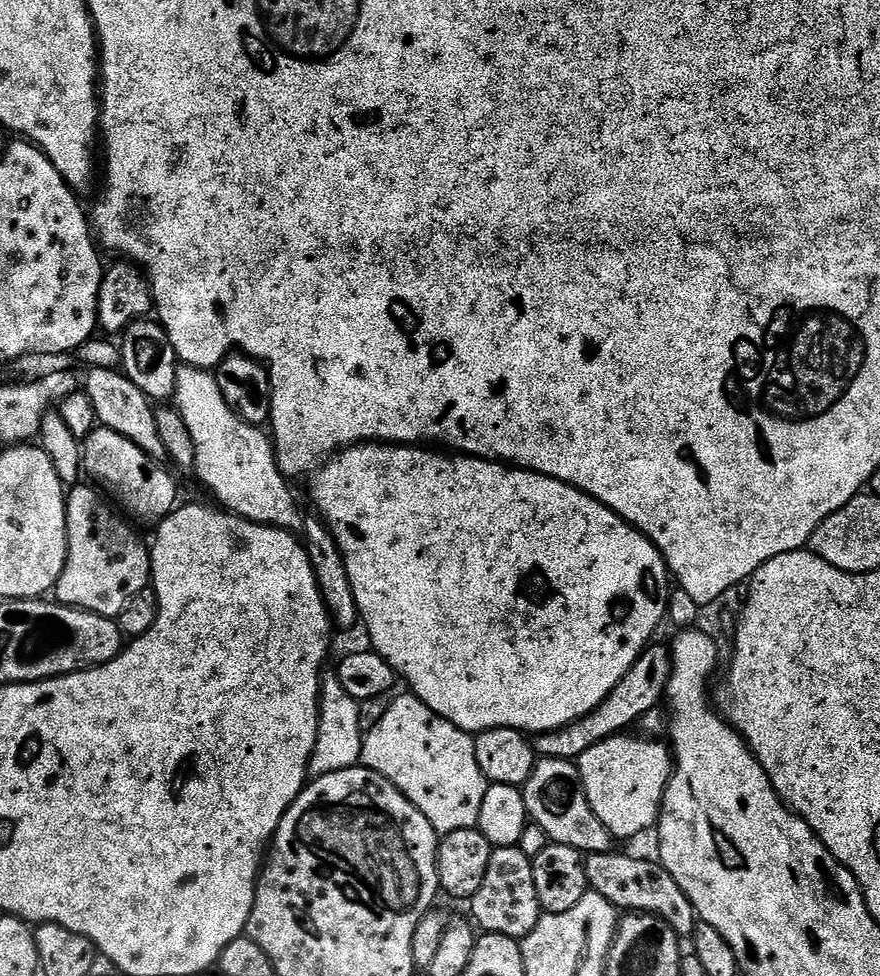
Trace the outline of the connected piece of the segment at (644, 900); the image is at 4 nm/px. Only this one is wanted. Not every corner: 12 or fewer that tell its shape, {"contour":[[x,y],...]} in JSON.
{"contour":[[589,855],[588,887],[617,910],[649,912],[677,936],[698,917],[664,865]]}

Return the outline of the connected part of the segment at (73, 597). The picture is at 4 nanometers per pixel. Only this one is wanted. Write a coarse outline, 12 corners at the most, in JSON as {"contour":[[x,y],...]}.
{"contour":[[95,487],[67,493],[59,603],[116,618],[149,587],[146,540]]}

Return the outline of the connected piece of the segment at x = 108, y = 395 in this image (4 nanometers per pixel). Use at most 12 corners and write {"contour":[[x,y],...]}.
{"contour":[[123,371],[82,380],[96,419],[165,459],[153,401]]}

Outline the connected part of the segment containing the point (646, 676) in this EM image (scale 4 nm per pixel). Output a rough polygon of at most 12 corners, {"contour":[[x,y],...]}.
{"contour":[[653,643],[590,715],[533,739],[537,757],[576,760],[659,705],[671,649]]}

